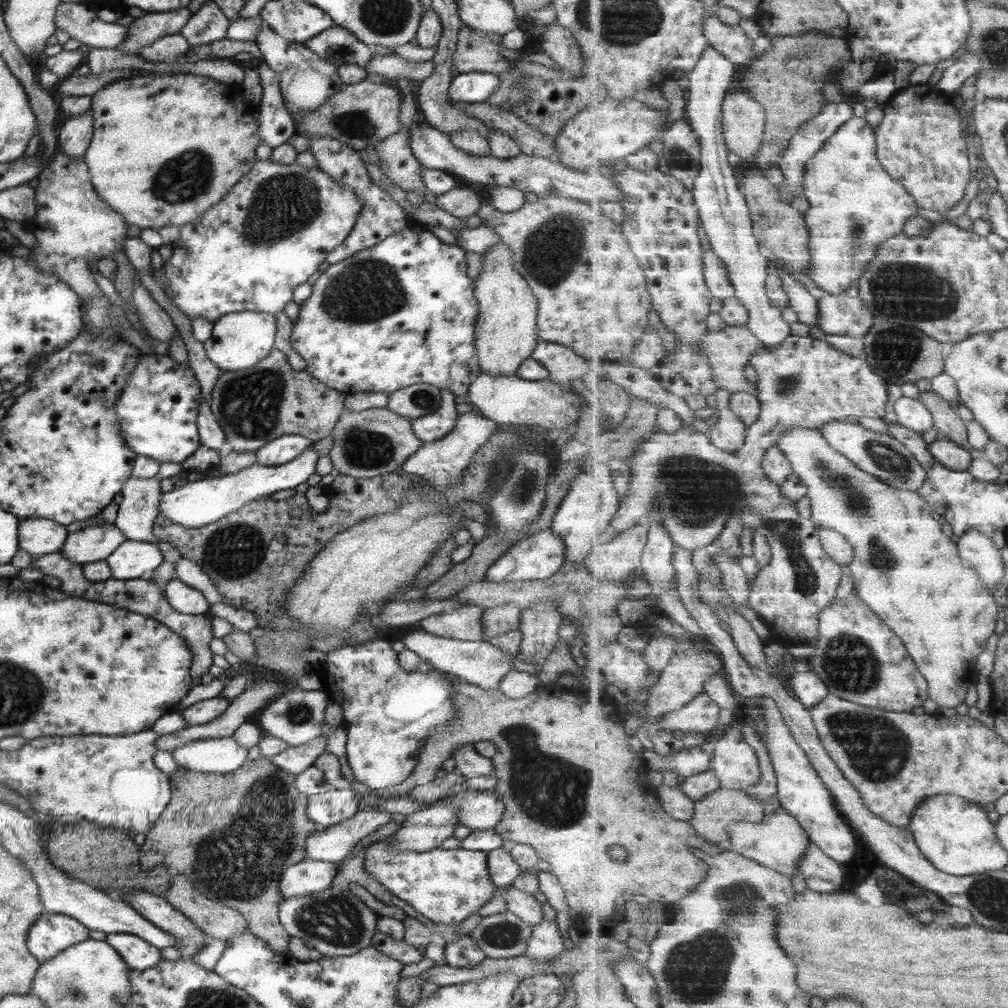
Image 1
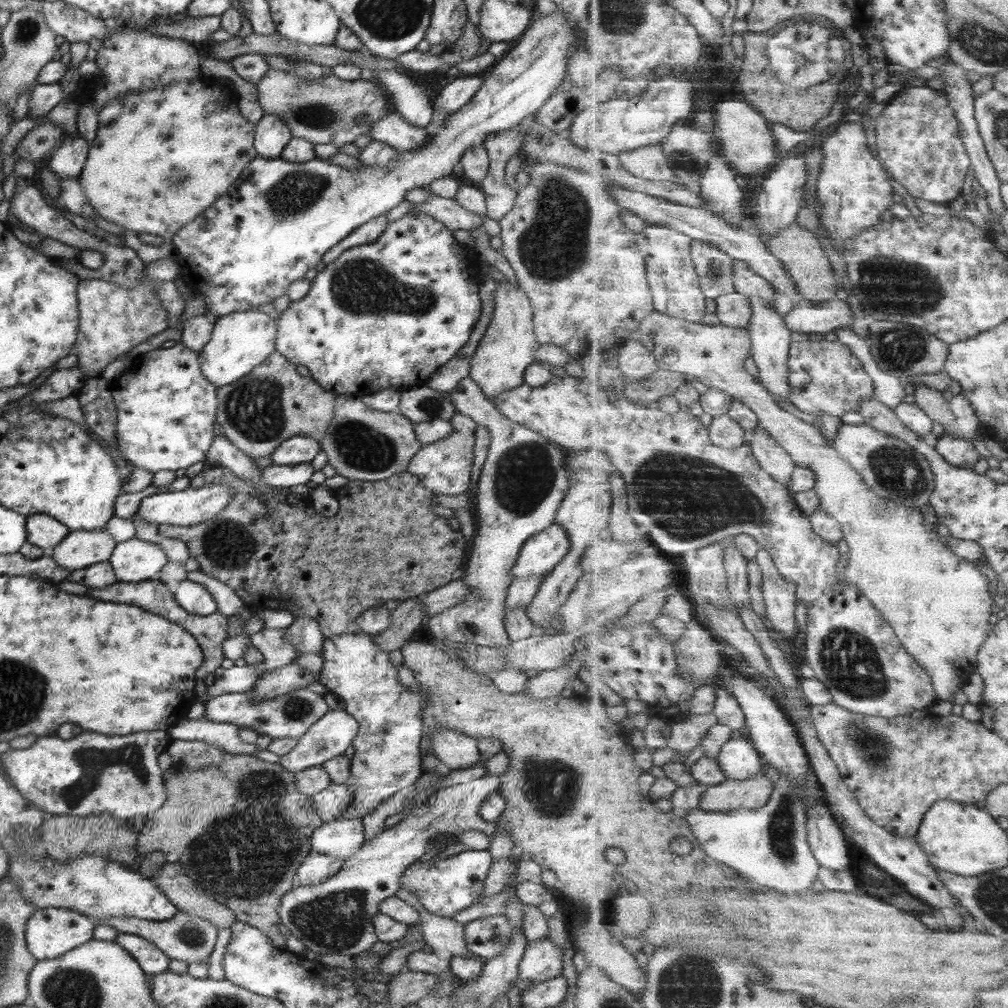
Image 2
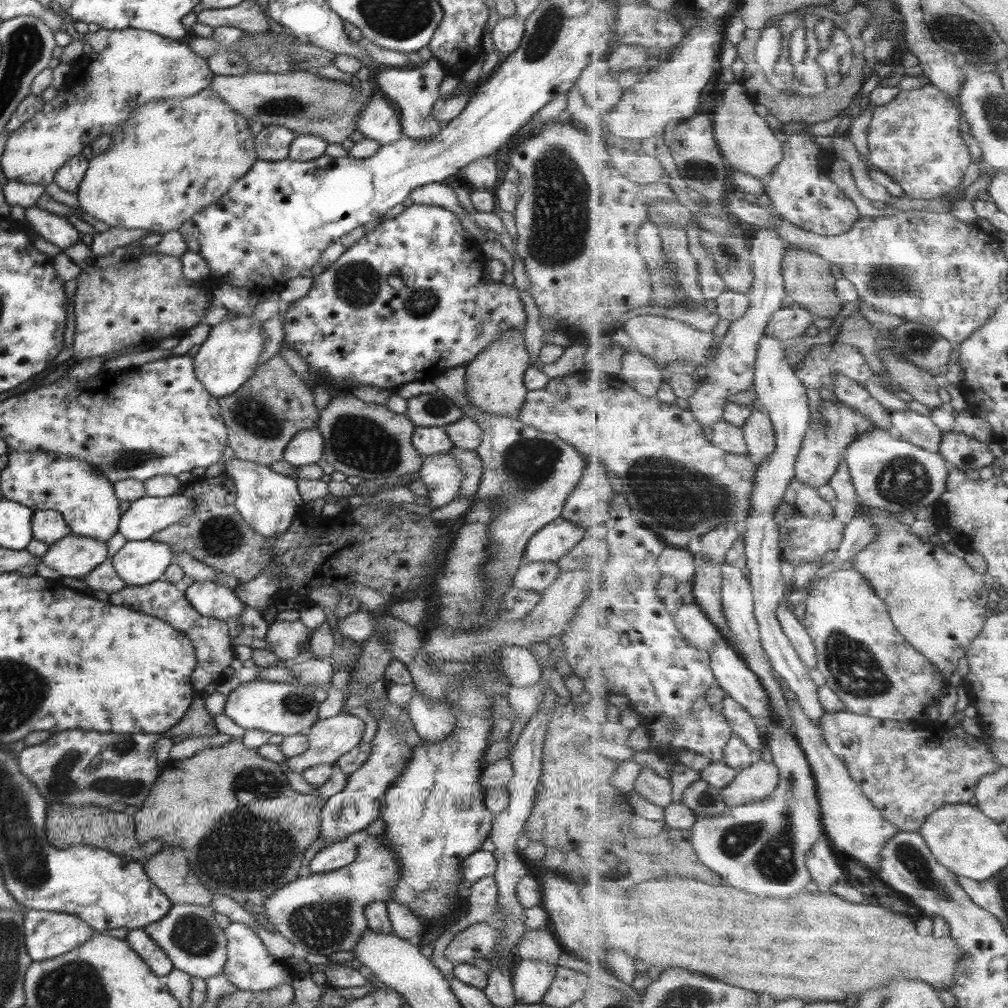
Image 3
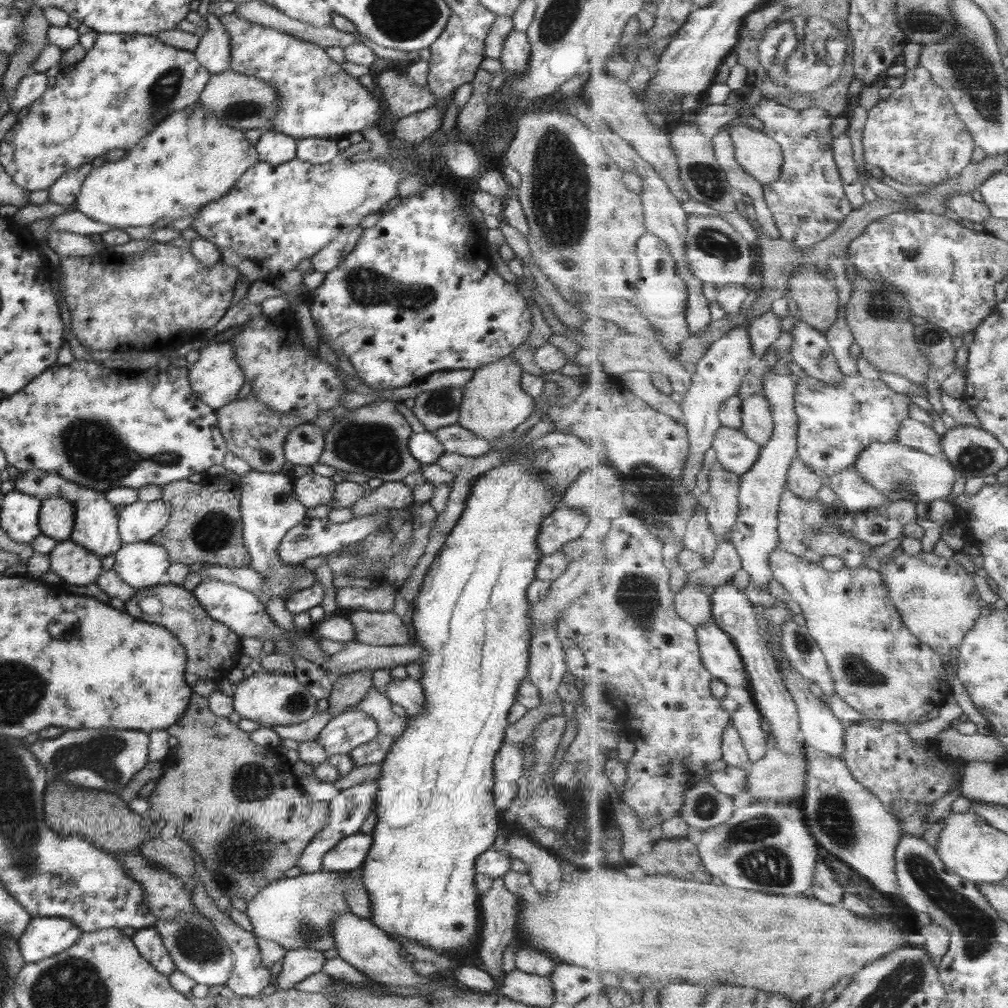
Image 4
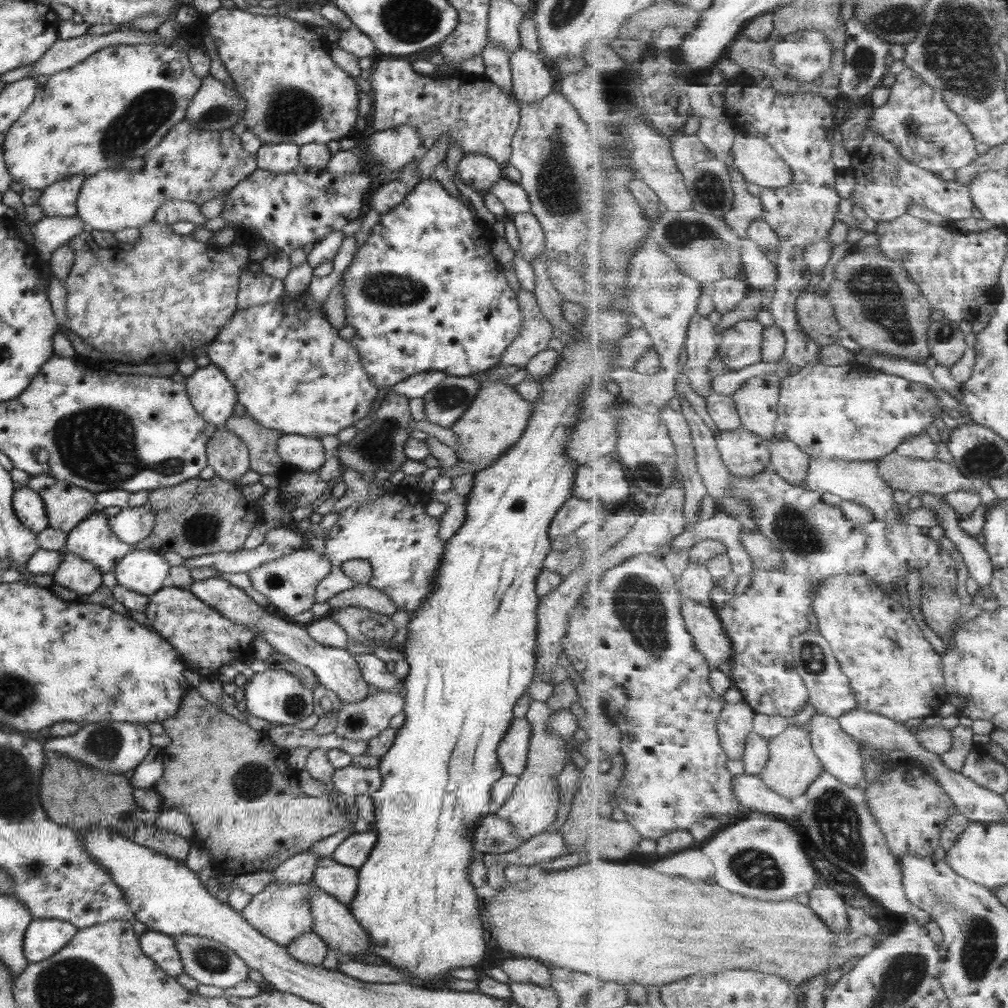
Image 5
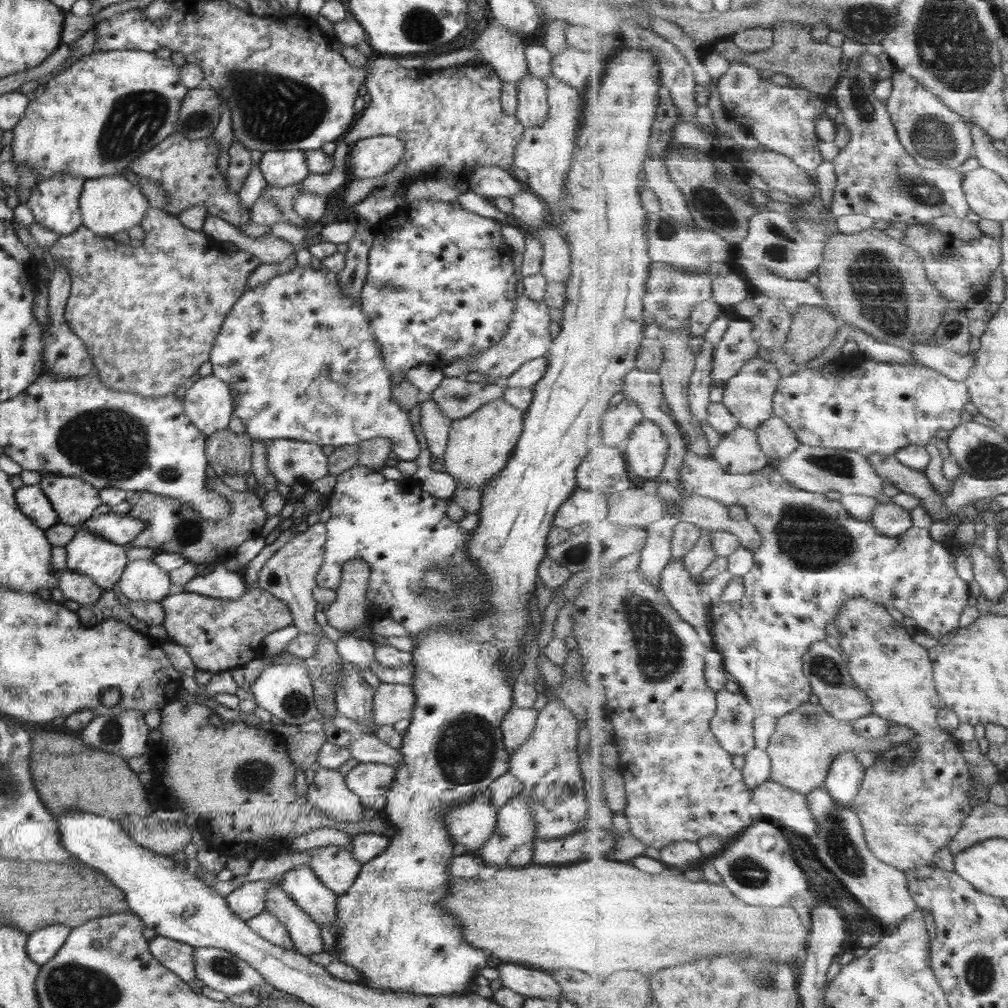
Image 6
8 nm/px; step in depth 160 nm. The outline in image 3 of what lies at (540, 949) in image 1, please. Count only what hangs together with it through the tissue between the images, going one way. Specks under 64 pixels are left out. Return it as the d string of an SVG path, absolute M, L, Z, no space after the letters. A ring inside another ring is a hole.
M516 960L512 964L512 987L517 1003L537 1004L556 973L555 965L543 961Z

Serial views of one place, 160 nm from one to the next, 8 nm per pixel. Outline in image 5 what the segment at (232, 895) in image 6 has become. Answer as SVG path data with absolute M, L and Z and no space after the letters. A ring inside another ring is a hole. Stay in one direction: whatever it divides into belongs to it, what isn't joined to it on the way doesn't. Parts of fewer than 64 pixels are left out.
M309 850L291 855L275 870L272 870L273 882L267 884L264 889L269 885L294 885L308 882L311 880L320 859Z

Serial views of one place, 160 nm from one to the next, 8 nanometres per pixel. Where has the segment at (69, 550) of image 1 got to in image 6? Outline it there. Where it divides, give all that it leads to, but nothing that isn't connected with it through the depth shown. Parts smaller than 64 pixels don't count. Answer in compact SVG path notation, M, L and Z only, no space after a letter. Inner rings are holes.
M67 569L58 576L56 585L64 598L75 601L80 606L92 605L103 591L91 578Z

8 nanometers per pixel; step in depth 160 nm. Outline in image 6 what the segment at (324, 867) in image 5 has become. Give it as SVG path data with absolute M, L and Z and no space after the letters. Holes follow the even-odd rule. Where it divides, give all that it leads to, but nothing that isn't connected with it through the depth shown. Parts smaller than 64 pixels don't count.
M324 846L310 849L311 860L308 867L319 882L341 896L353 884L361 864L352 858L349 848L341 846Z

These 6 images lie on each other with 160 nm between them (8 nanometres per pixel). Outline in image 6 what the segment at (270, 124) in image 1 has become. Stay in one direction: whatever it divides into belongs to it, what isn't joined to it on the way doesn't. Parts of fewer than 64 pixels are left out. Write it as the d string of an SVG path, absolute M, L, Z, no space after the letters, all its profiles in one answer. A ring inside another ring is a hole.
M302 150L262 152L257 171L269 186L285 188L291 184L300 184L309 174L306 153Z

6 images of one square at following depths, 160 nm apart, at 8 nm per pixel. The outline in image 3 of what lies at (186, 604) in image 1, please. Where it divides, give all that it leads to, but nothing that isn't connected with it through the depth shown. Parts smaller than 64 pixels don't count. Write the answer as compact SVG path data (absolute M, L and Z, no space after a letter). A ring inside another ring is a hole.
M193 581L190 586L181 586L187 602L197 614L204 617L226 621L239 615L243 604L229 590L218 583L209 581Z

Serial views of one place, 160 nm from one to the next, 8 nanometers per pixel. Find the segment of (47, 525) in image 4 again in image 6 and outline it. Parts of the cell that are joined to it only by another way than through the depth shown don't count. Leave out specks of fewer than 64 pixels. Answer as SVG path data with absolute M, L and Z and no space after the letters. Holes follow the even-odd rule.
M47 473L38 485L55 511L57 522L67 526L78 528L100 505L98 490L79 478Z

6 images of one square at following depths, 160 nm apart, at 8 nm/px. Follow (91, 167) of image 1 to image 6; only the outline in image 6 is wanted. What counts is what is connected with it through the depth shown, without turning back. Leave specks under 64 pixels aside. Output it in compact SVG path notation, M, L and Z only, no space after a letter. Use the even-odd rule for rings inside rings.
M120 175L84 180L78 200L82 225L97 236L109 238L122 238L130 228L141 223L149 208L138 186L133 186Z

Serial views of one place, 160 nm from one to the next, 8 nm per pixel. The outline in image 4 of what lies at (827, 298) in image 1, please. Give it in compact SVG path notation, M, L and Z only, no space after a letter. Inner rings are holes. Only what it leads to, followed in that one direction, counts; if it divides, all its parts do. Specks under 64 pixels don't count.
M767 312L750 323L749 334L753 352L757 359L761 358L783 334L781 318L775 312Z

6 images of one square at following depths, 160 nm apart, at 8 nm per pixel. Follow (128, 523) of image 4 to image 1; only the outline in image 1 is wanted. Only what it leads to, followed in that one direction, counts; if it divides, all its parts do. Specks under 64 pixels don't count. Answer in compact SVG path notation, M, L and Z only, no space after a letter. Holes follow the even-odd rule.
M309 447L297 458L277 466L263 466L253 463L236 473L227 473L221 477L187 482L164 492L158 503L158 512L163 517L185 528L197 528L211 524L239 509L244 503L250 503L263 496L272 495L277 490L289 490L305 484L305 480L314 473L318 459L315 448Z

